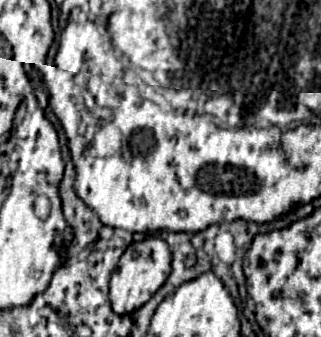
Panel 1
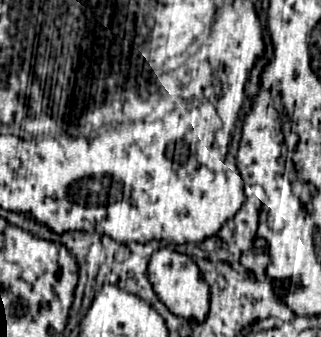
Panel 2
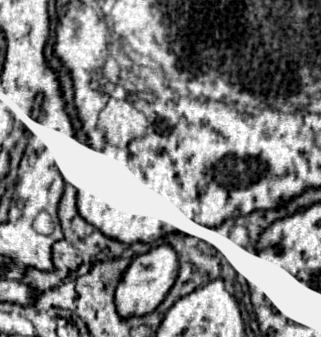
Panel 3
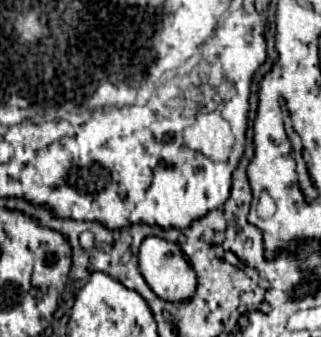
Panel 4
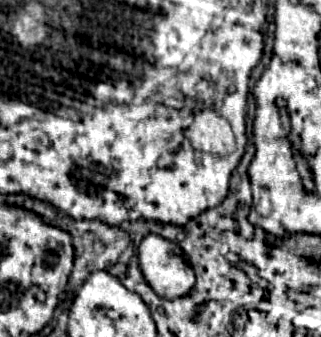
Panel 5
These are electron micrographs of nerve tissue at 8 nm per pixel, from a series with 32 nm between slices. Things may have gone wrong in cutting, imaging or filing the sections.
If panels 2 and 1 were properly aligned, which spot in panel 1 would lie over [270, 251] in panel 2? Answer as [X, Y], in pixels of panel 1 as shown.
[49, 239]

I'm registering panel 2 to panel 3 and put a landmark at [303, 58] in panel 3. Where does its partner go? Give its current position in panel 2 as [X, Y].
[33, 78]

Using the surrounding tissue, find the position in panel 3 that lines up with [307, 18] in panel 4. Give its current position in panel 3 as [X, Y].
[17, 12]

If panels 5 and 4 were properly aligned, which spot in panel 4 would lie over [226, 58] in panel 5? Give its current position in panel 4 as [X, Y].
[226, 58]

